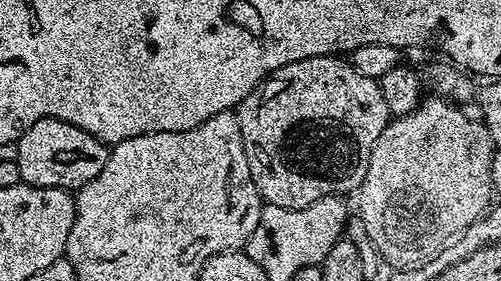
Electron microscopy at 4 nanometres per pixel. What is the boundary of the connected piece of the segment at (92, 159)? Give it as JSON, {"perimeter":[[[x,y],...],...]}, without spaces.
{"perimeter":[[[55,118],[36,120],[36,124],[32,124],[18,137],[16,149],[16,161],[25,185],[71,192],[77,192],[84,184],[88,184],[88,180],[96,180],[104,164],[108,164],[110,155],[107,143],[84,132],[84,128],[76,128],[76,124]]]}

